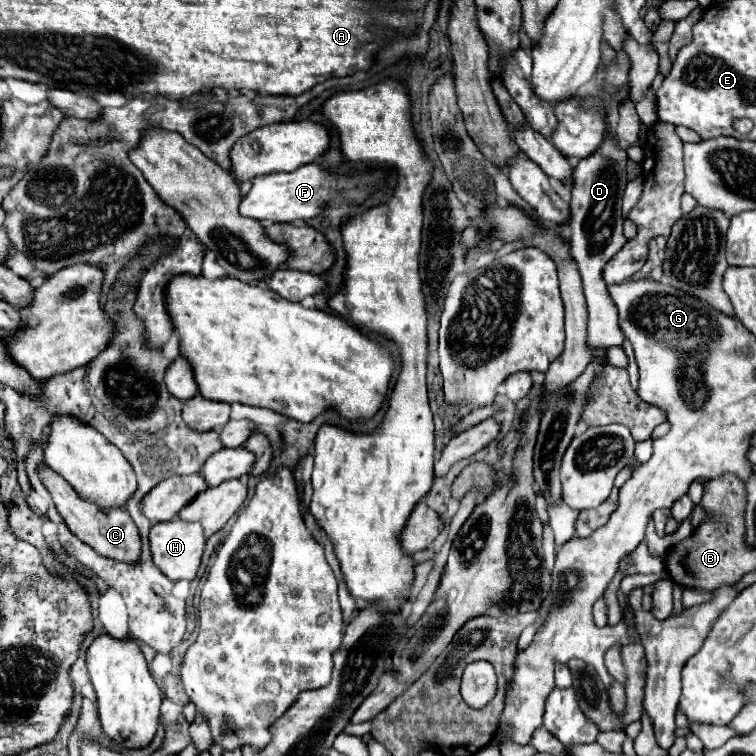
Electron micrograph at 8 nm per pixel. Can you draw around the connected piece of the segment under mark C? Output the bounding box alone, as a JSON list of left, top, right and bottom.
[40,466,142,564]

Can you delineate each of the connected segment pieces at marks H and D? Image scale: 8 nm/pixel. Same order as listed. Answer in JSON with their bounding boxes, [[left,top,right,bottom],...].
[[150,520,206,580],[568,136,626,348]]

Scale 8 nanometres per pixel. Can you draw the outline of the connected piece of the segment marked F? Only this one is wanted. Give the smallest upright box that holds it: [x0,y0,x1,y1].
[240,162,386,224]

